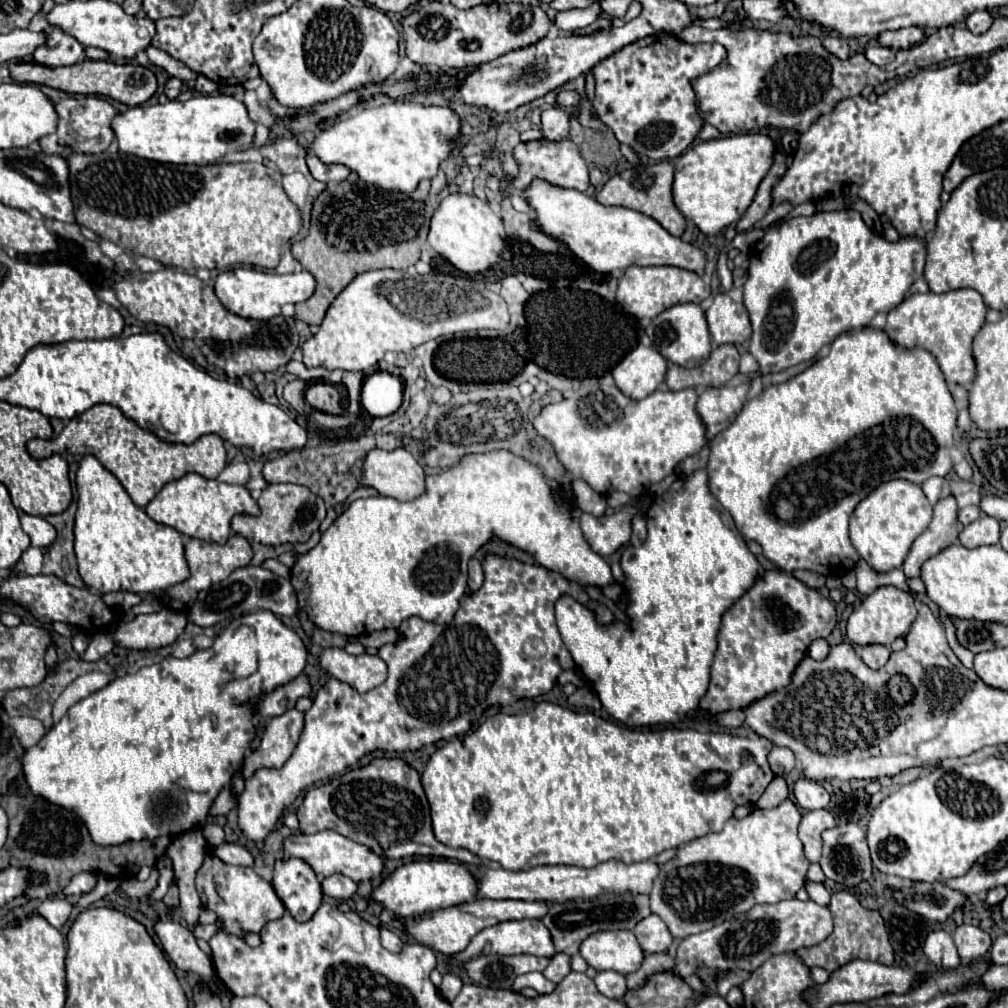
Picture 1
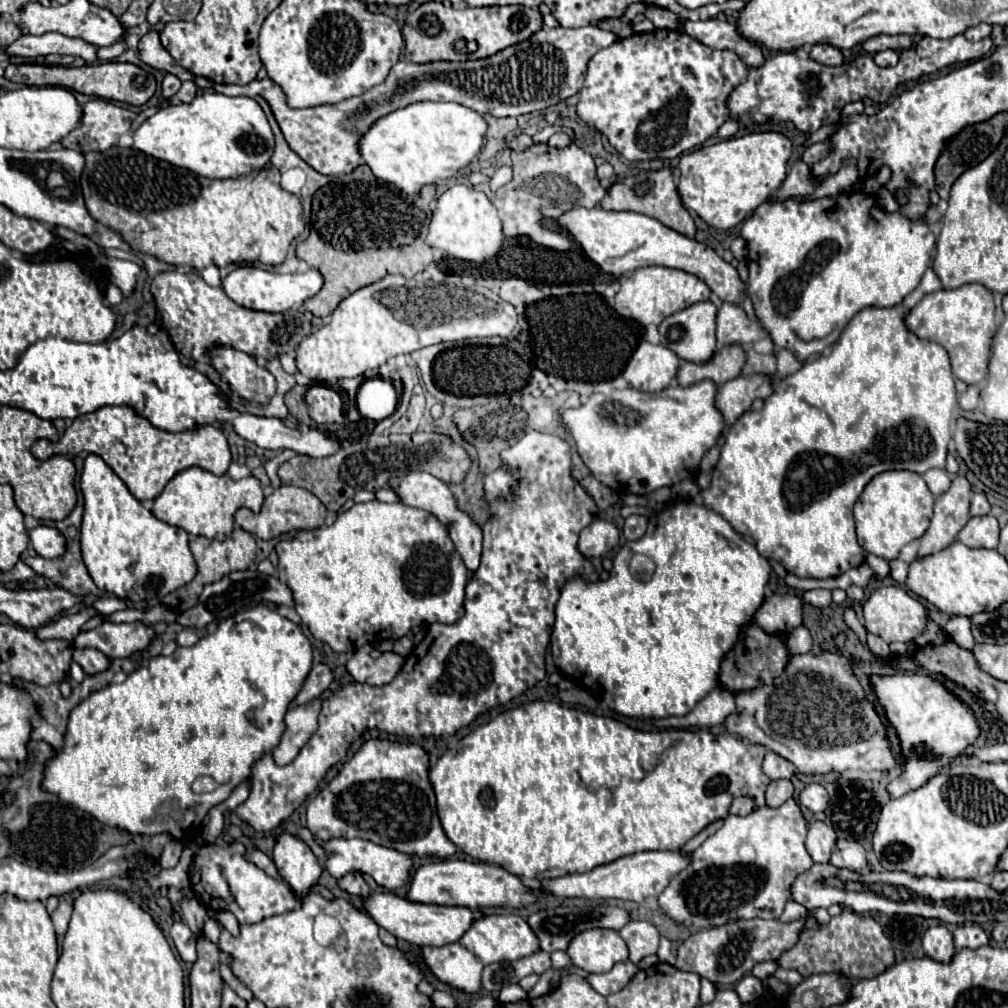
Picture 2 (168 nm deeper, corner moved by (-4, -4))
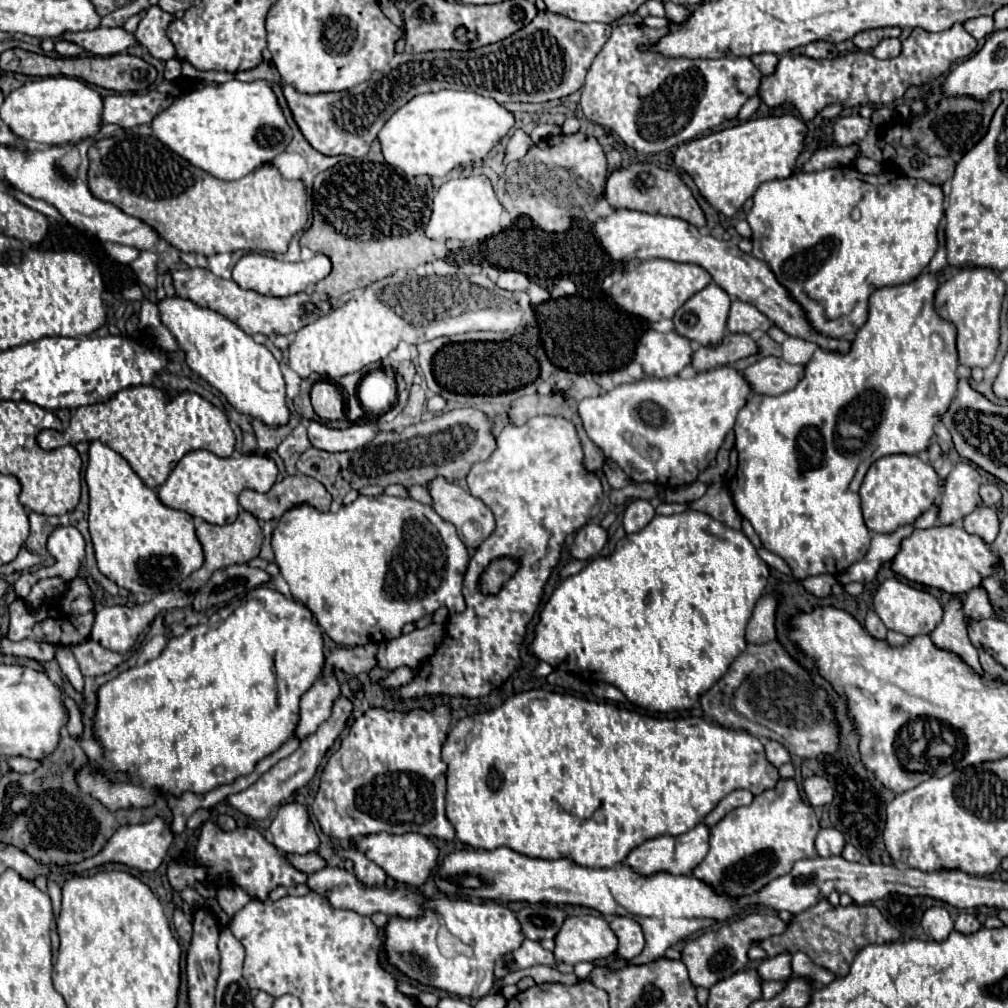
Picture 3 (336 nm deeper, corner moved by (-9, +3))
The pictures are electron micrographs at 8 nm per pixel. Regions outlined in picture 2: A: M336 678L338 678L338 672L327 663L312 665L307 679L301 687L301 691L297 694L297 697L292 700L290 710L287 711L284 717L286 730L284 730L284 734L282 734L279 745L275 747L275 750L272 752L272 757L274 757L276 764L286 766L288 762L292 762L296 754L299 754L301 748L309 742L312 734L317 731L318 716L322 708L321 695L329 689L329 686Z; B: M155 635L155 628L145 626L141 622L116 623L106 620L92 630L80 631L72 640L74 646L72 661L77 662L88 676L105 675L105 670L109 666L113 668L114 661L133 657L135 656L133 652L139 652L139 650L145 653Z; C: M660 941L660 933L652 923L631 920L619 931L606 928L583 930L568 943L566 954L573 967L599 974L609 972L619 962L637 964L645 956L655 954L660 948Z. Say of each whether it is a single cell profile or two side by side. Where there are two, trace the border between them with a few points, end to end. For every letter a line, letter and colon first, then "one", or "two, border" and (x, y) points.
A: two, border (320, 697), (317, 696), (305, 703), (290, 707)
B: two, border (74, 648), (94, 647), (113, 661)
C: two, border (618, 931), (618, 935), (626, 946), (628, 961)

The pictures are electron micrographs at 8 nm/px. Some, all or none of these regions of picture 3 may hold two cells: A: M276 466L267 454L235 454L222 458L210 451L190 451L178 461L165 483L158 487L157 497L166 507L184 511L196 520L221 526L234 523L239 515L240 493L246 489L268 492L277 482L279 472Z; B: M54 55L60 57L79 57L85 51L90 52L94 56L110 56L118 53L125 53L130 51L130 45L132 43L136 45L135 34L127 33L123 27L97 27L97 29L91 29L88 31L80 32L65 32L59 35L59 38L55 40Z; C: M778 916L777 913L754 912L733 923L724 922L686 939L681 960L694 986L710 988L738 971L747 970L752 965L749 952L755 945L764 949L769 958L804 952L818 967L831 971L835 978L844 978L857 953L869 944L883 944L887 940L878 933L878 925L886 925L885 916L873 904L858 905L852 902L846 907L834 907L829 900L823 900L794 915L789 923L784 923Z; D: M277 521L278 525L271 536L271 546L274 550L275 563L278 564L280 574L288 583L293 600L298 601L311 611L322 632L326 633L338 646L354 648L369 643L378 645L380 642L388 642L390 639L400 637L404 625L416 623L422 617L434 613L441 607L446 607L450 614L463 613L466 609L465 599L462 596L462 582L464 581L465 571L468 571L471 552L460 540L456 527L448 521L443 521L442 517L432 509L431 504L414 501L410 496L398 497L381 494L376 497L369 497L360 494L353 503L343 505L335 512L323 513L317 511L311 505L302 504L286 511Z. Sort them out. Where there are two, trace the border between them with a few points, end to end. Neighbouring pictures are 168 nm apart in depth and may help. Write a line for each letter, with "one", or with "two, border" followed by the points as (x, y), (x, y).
A: one
B: two, border (57, 39), (75, 42), (85, 49)
C: two, border (787, 923), (780, 934), (772, 935), (756, 944)
D: one

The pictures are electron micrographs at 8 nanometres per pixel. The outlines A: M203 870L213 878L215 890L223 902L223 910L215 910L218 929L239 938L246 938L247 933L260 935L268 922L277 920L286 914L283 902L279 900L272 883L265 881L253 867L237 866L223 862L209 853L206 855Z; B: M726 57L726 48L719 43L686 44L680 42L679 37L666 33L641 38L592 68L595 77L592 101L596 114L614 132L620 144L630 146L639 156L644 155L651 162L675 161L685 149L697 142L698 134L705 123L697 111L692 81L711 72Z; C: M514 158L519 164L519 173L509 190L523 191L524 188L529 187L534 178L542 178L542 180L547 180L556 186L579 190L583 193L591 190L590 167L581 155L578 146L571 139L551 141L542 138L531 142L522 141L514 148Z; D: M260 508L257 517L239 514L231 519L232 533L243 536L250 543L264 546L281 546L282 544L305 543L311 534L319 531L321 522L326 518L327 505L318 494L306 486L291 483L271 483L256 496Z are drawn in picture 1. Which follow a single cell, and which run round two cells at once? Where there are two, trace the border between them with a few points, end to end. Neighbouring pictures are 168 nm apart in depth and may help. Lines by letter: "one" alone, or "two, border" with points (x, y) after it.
A: one
B: one
C: one
D: one

